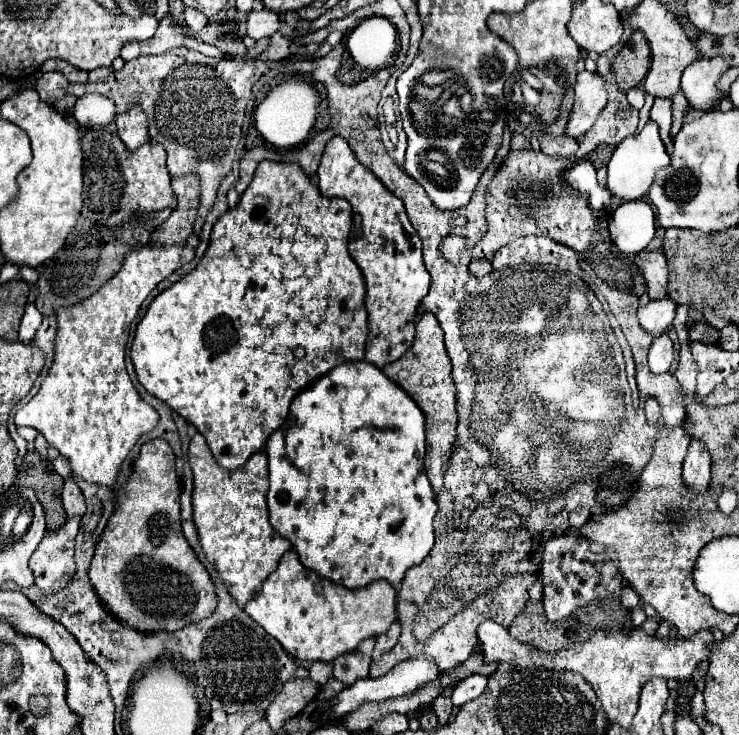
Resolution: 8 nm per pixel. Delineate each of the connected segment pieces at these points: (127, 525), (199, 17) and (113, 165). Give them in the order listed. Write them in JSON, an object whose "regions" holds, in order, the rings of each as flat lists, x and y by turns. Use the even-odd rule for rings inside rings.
{"regions":[[[154,438,142,444,132,476,118,490,114,512,96,544,90,566,90,582,104,606,138,632,174,632,206,618,216,608,214,584,200,564,180,528,180,484,174,470,174,454,166,440]],[[186,8,186,10,184,10,184,24,186,24,190,30,198,32,198,30,202,30,202,28,206,26,206,22,208,22,208,18,206,18,202,12,198,12,198,10,194,10,194,8]],[[96,128,84,130,80,142,86,160,82,192,82,214,86,218,112,228,126,222,134,212,152,212,176,206,176,196,170,186,166,152,162,144,146,142,136,152,130,152,118,138,118,134]]]}

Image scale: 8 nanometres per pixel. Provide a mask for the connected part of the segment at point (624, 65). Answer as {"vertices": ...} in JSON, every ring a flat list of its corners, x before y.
{"vertices":[[632,34,612,62,612,74,622,92,638,86,650,68,650,46,644,34]]}

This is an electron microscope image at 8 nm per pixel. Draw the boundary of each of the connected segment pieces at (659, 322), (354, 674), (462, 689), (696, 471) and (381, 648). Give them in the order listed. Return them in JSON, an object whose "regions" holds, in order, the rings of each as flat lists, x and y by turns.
{"regions":[[[670,298,664,300,650,300,646,306,638,308,640,326,650,332,652,336,660,336,668,330,676,314,676,302]],[[350,652,344,656,338,656,334,660,334,678,344,682,346,686,354,684,358,678,368,678,368,668,370,668,370,656,362,652]],[[472,674,472,676,464,678,462,682,458,682,454,692,452,692,452,704,462,706,462,704,478,698,486,688,486,680,488,678,482,676,482,674]],[[696,438,690,440,688,454,686,454,684,466,682,466,682,478,684,478,686,486,692,488,692,492,696,492,696,494,700,494,700,492,704,492,704,488,708,488,710,456,708,456,708,448,704,448,704,444,700,444,700,440,696,440]],[[396,618,396,620,392,622,392,626,388,628,388,632,384,632,384,634,380,634,380,636,376,638,376,648,374,648,372,660,380,658,382,652,390,650,390,648,398,642,398,638,400,638,400,622,398,622,398,618]]]}

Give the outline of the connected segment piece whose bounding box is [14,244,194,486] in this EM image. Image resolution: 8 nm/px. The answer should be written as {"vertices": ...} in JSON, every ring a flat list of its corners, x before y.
{"vertices":[[182,244,182,246,160,246,160,248,156,248,156,246,140,246,138,250,128,252,128,256,126,256,124,262,122,262,120,272,116,272,98,292,94,292,90,298,86,298,86,300,82,300,82,302,78,302,78,304,70,306,70,308,60,308,60,310,56,310,58,334,56,334,56,342,54,342,54,348,56,348,54,364,52,364,52,368,48,370,48,376,44,378,44,382,42,382,38,394,36,394,28,404,24,404,22,410,16,412,14,422,16,422,16,426,32,426,32,428,36,428,38,432,42,432,44,438,48,440,48,444,52,444,54,448,58,448,60,454,70,460,72,472,74,472,76,476,88,480,88,482,112,486,114,480,116,480,116,474,118,474,118,470,120,470,122,460,128,456,128,452,132,450,132,446,136,444,136,440,138,440,144,432,150,432,150,430,158,424,158,412,156,412,148,402,144,402,144,400,140,398,140,394,136,392,136,388,132,386,132,382,130,382,130,378,128,378,128,374,126,374,126,368,124,368,124,350,126,350,126,342,128,342,128,336,130,336,130,324,134,322,134,318,136,318,136,314,138,314,142,302,146,300,146,296,148,296,168,274,172,274,178,266,190,262,192,258,194,258,194,248,188,248,188,246,184,246,184,244]]}

